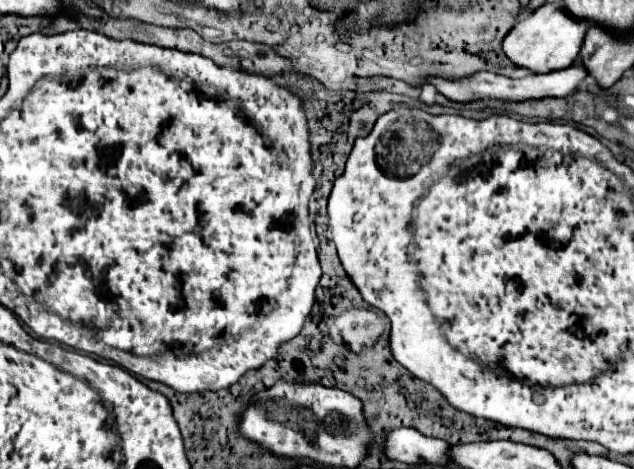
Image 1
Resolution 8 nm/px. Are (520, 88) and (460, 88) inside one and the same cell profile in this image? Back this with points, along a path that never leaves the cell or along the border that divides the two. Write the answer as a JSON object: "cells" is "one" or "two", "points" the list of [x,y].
{"cells":"one","points":[[505,91]]}

